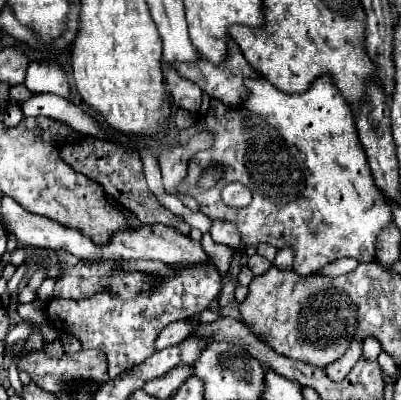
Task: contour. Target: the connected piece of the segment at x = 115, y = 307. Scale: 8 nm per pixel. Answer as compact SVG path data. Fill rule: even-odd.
M204 265L204 267L184 267L180 269L178 277L160 277L156 289L148 295L148 297L136 297L132 301L120 301L116 297L112 297L110 293L102 291L90 299L80 299L80 301L72 301L72 299L50 299L48 301L48 319L52 321L52 325L68 335L74 335L80 343L82 349L102 349L108 357L108 373L110 379L122 375L124 371L140 365L142 361L146 361L152 353L154 353L154 339L158 337L158 333L174 323L174 321L184 321L196 313L202 313L204 309L208 309L208 303L214 299L214 295L220 291L220 273L214 265Z

